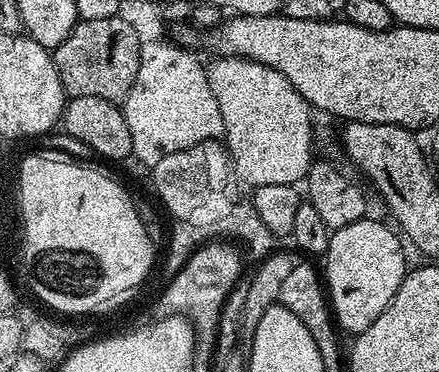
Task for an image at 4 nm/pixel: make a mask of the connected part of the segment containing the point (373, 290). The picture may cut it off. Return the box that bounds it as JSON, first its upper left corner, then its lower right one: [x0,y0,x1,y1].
[322,219,406,335]

